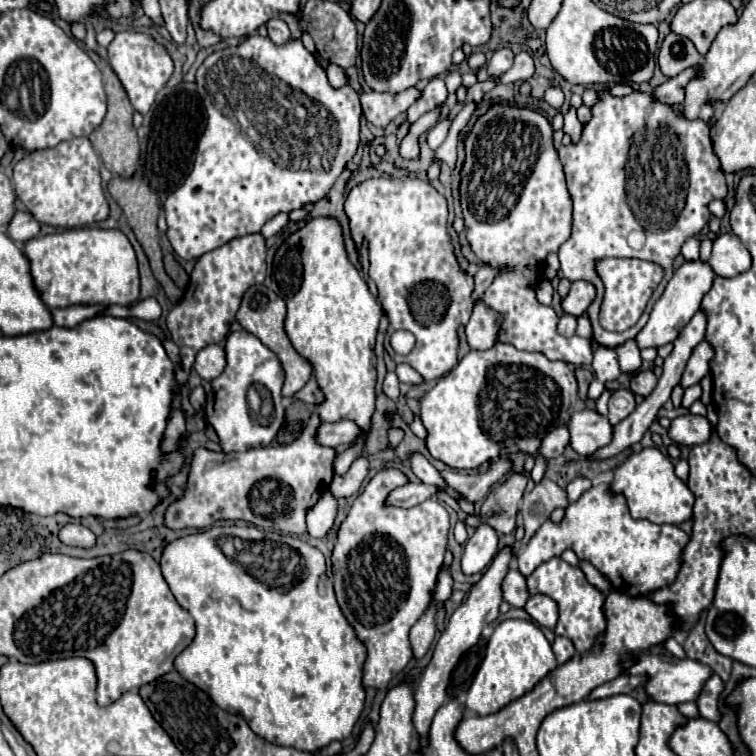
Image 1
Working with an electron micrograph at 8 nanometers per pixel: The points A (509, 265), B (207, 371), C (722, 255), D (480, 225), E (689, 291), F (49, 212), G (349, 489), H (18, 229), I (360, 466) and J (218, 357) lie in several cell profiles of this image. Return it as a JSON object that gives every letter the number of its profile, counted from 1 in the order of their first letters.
{"A":1,"B":2,"C":3,"D":1,"E":4,"F":5,"G":6,"H":7,"I":6,"J":2}

